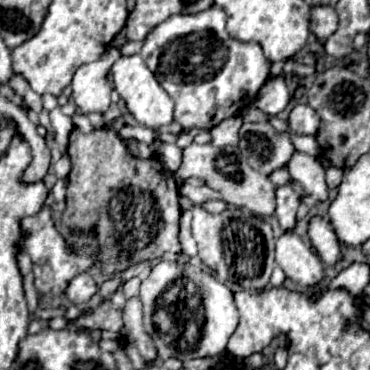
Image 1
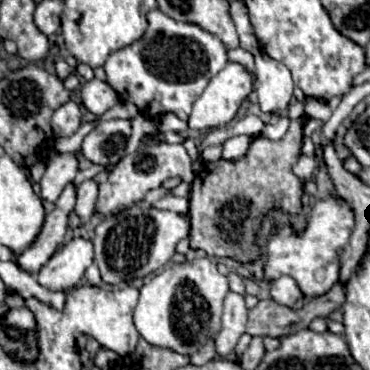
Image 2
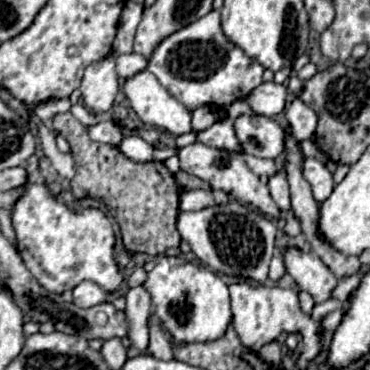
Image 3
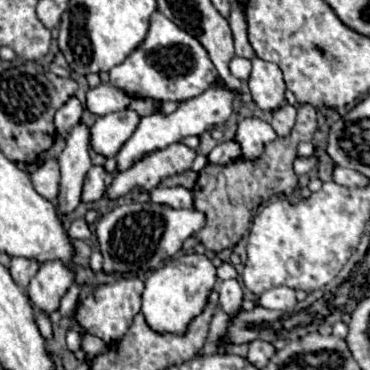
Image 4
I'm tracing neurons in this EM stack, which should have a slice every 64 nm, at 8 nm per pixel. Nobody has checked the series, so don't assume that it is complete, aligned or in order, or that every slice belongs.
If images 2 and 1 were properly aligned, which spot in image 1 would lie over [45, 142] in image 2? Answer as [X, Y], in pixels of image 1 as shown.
[324, 142]

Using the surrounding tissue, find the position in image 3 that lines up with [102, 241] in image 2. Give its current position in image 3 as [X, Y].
[267, 241]

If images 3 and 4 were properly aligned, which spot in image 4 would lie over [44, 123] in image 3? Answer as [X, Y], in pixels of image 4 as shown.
[325, 123]

